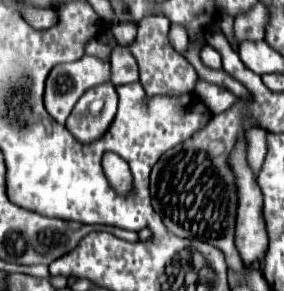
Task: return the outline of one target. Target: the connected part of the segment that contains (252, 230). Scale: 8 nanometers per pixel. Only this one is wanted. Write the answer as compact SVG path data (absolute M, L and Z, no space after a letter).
M242 138L230 156L230 166L234 168L234 174L238 174L236 184L238 184L238 194L240 194L238 220L236 220L236 246L246 264L260 264L268 250L268 236L266 236L266 226L264 226L264 218L262 218L262 192L260 192L260 188L254 180L254 174L245 158L246 142Z

